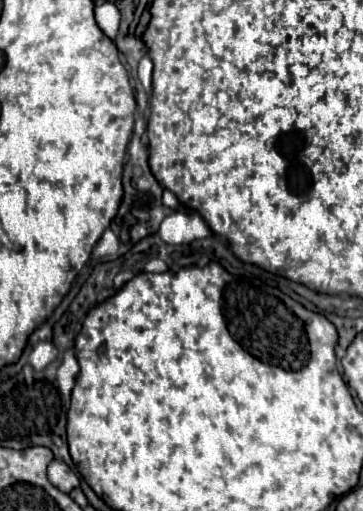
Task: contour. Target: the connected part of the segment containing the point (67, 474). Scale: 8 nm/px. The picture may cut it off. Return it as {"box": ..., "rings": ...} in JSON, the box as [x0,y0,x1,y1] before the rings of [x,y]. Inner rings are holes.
{"box":[48,460,80,492],"rings":[[[52,460],[50,462],[50,466],[48,466],[48,478],[62,492],[70,492],[72,488],[80,486],[78,476],[64,462],[60,462],[60,460]]]}

